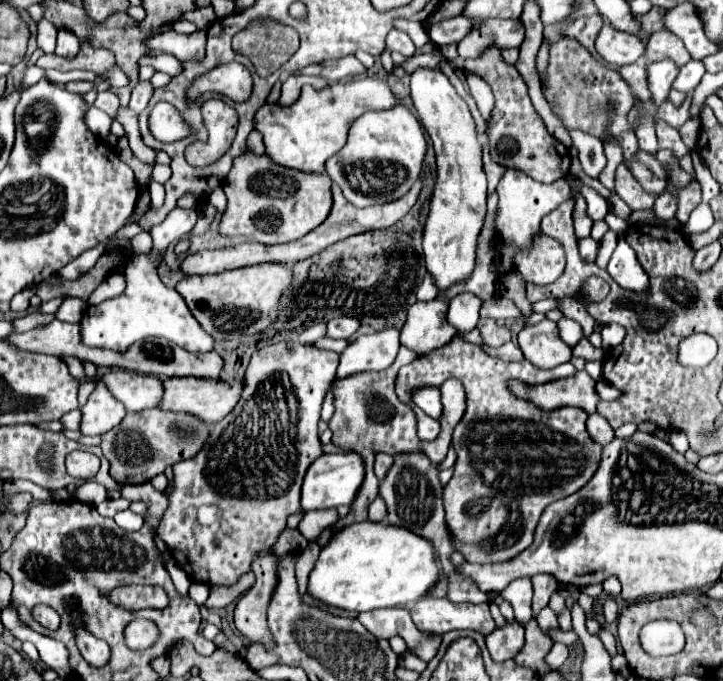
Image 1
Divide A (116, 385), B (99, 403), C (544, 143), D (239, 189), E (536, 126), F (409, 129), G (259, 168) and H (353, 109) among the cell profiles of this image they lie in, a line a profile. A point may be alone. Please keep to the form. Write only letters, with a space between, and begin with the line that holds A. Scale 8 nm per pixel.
A
B
C E
D G
F
H

